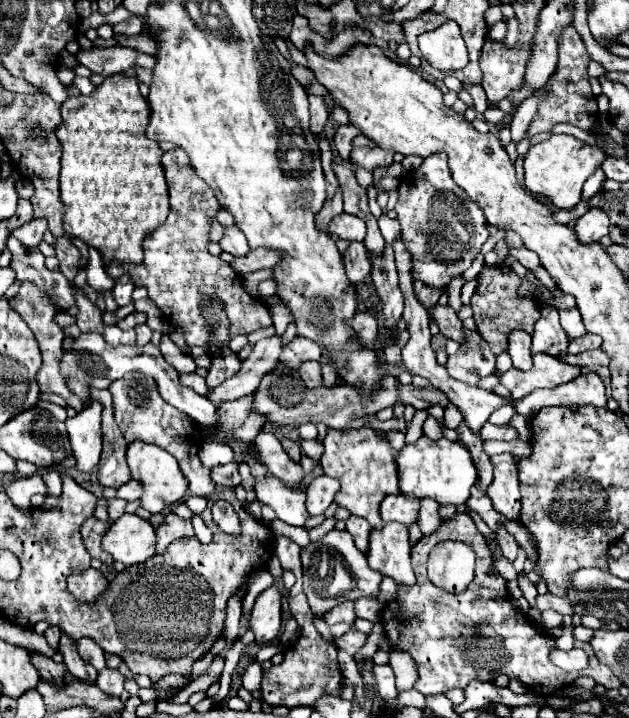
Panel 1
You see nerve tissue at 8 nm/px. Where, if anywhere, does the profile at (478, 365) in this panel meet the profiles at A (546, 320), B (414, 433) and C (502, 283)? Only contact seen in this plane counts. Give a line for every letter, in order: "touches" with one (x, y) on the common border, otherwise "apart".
A: apart
B: apart
C: touches (486, 342)

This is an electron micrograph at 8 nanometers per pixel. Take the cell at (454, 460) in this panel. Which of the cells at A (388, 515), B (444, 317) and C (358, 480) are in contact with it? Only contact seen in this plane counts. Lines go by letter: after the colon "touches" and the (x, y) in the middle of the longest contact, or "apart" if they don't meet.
A: touches (409, 495)
B: apart
C: touches (397, 472)

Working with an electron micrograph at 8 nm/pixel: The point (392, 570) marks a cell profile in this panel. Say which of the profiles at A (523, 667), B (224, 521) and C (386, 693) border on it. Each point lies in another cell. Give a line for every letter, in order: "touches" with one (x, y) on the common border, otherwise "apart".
A: touches (412, 569)
B: apart
C: apart

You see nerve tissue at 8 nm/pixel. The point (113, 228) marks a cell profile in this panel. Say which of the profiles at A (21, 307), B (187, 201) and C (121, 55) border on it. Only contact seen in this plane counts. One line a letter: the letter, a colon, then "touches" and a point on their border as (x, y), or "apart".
A: apart
B: touches (158, 226)
C: touches (114, 74)

